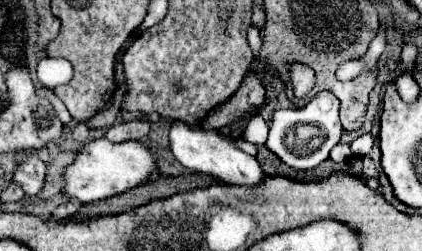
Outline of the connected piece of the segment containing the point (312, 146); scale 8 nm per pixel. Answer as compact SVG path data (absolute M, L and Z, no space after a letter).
M320 91L306 107L278 109L270 121L266 149L280 157L288 167L314 169L328 159L330 149L341 139L343 128L339 120L339 101L330 91Z

